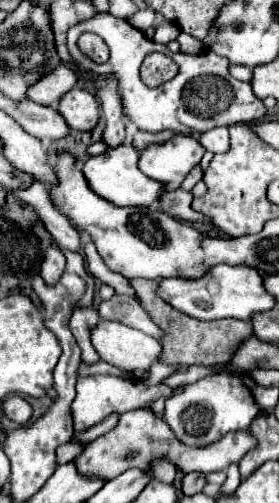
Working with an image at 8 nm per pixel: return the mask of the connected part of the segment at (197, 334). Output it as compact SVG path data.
M136 278L132 280L132 288L136 290L138 294L138 300L142 302L144 310L150 314L150 318L166 332L164 340L162 342L162 362L166 364L186 364L186 366L192 366L192 364L202 364L202 366L214 366L214 364L228 364L234 350L238 348L238 344L242 344L242 340L248 340L254 332L252 332L252 324L250 322L242 322L242 320L234 320L234 318L224 318L224 320L210 320L210 322L202 322L202 320L196 320L196 318L190 318L182 312L178 312L176 308L172 308L170 304L166 304L158 294L156 294L156 288L158 288L158 282L160 280L142 280L142 278Z

